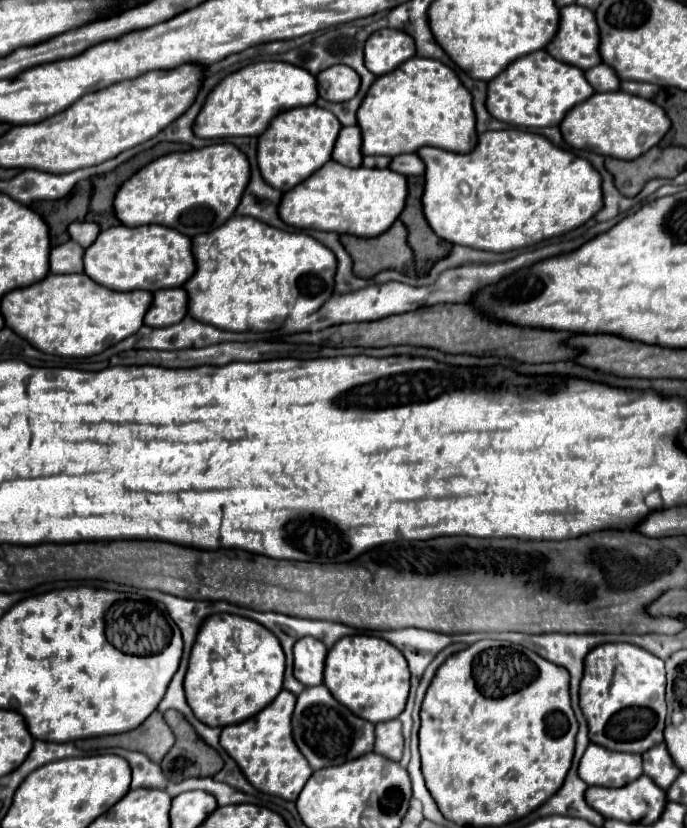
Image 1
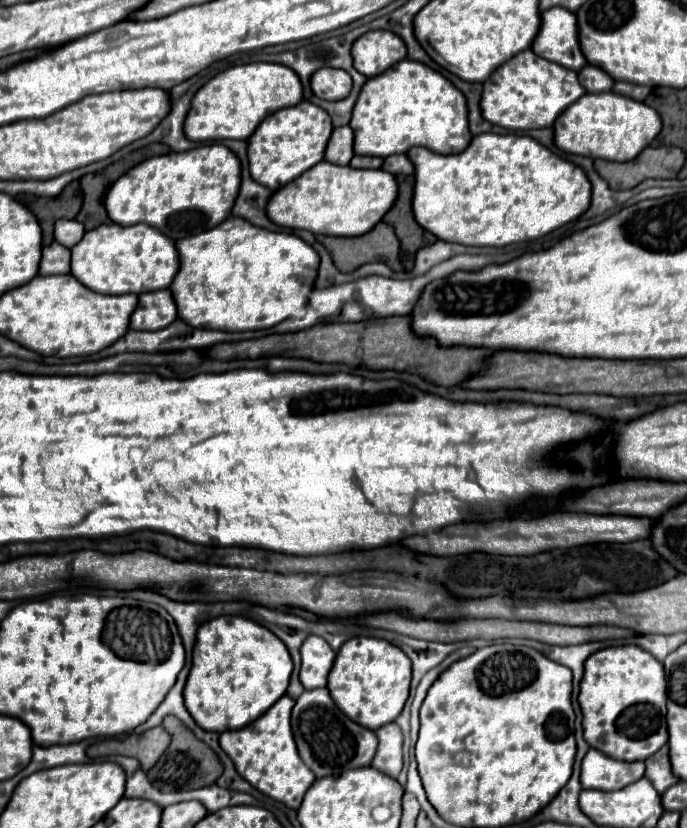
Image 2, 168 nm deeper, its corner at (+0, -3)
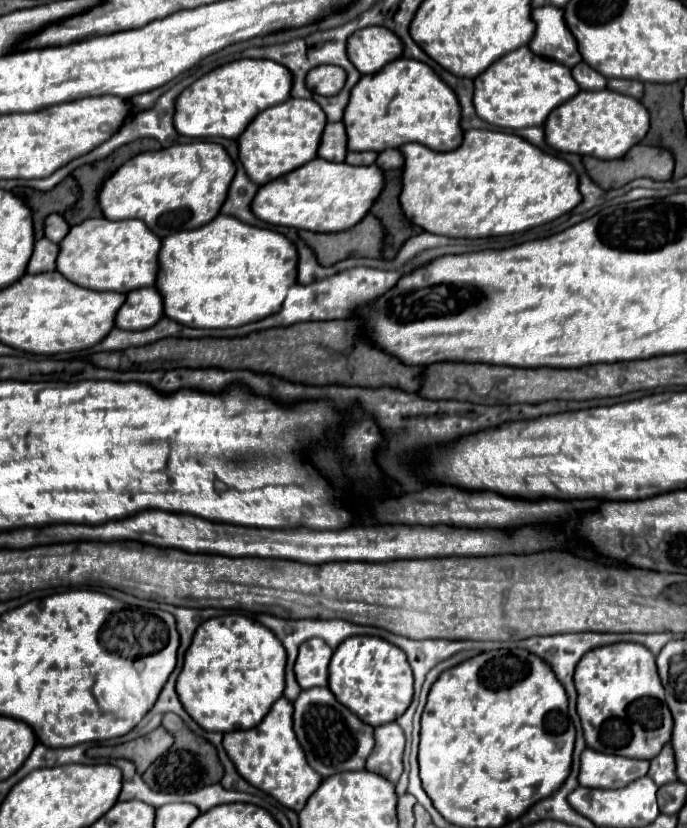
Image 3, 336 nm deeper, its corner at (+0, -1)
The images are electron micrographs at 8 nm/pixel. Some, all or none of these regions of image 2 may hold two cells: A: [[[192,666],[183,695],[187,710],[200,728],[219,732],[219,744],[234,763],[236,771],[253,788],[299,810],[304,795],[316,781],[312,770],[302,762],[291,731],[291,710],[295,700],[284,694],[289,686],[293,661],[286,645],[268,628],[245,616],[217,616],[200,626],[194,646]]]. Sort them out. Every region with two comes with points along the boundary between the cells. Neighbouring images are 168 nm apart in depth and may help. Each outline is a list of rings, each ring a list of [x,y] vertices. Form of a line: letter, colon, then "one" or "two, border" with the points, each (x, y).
A: two, border (284, 695), (245, 726), (224, 730), (220, 733)

